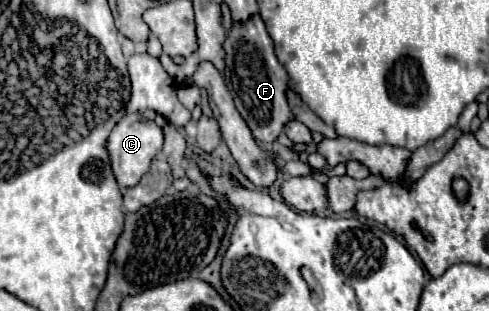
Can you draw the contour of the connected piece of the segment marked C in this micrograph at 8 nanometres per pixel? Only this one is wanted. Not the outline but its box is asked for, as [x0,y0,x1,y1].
[108,114,164,188]

